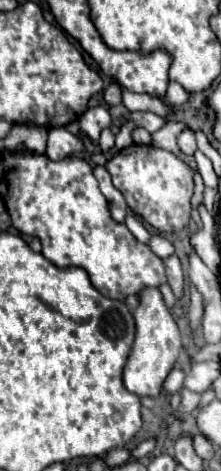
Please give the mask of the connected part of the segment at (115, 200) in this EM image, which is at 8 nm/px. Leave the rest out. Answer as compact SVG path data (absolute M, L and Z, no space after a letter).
M94 166L92 170L94 170L94 176L96 176L98 184L100 184L102 194L106 196L106 200L108 200L108 204L110 204L110 214L112 214L112 218L114 218L116 222L124 224L124 218L126 218L126 214L128 214L128 206L126 206L124 196L120 194L120 190L114 188L112 178L110 178L110 174L108 174L108 170L106 170L104 166Z

